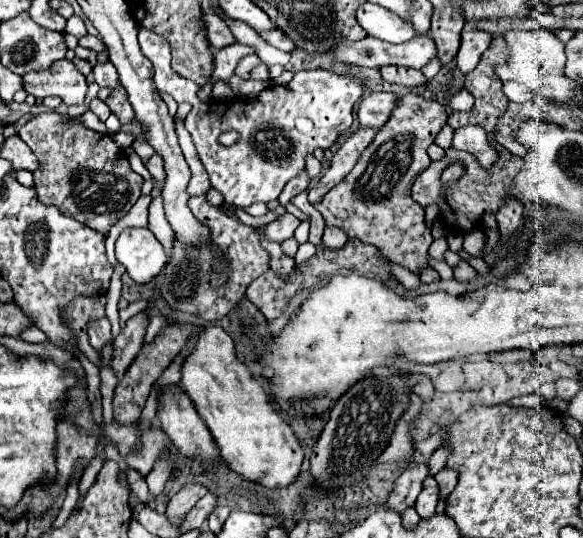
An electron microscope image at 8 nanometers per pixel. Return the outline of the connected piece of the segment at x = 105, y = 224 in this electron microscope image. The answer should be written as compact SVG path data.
M58 111L40 113L22 125L18 135L38 157L34 189L42 203L54 205L90 229L108 235L110 227L138 201L142 177L132 171L124 151L110 135L96 133Z

